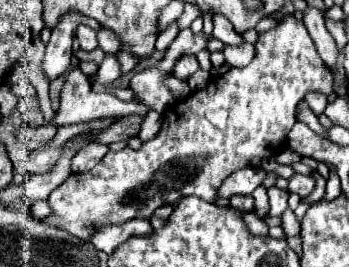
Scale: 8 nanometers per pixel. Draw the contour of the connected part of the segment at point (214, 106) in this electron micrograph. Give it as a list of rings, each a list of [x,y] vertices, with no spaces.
[[[285,17],[281,19],[277,29],[261,33],[259,41],[255,43],[255,49],[257,53],[247,67],[231,67],[225,75],[215,77],[205,89],[195,91],[185,101],[175,103],[165,113],[163,127],[157,137],[143,143],[141,149],[135,151],[131,147],[125,147],[121,151],[109,151],[95,165],[93,171],[69,175],[65,183],[51,193],[49,205],[53,209],[53,215],[45,219],[45,223],[65,229],[75,237],[89,239],[95,227],[119,225],[135,217],[149,219],[157,207],[165,203],[175,205],[181,197],[187,195],[197,195],[209,203],[215,203],[217,191],[225,177],[229,177],[237,169],[259,167],[263,159],[277,157],[283,147],[287,147],[287,133],[297,121],[297,103],[309,91],[321,91],[329,95],[333,91],[333,77],[331,73],[327,73],[321,57],[317,55],[303,21],[295,17]]]

